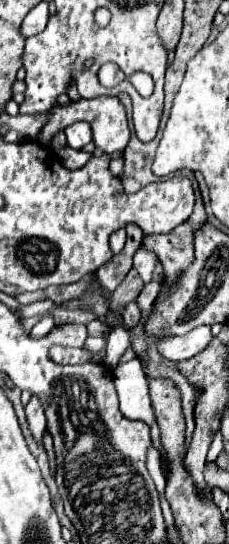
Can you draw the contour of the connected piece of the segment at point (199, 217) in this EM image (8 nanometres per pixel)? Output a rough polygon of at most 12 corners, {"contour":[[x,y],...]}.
{"contour":[[196,191],[188,221],[170,233],[150,235],[142,245],[154,251],[172,281],[194,261],[194,231],[206,223],[204,203]]}

